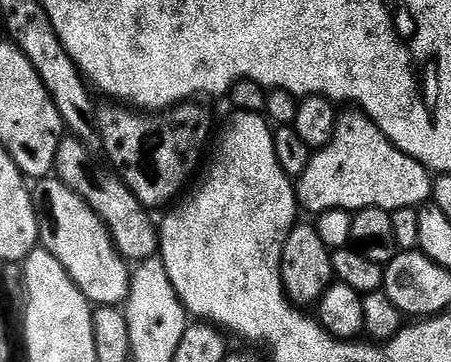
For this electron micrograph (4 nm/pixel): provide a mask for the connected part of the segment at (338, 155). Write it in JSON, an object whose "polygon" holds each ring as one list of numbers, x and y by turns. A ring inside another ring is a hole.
{"polygon":[[357,109,350,112,338,118,331,141,326,147,316,148,303,173,296,176,298,208,312,213,331,209,356,213,374,207,398,213,404,207,417,209,428,204,433,194,433,179,427,168,397,148,368,115]]}

